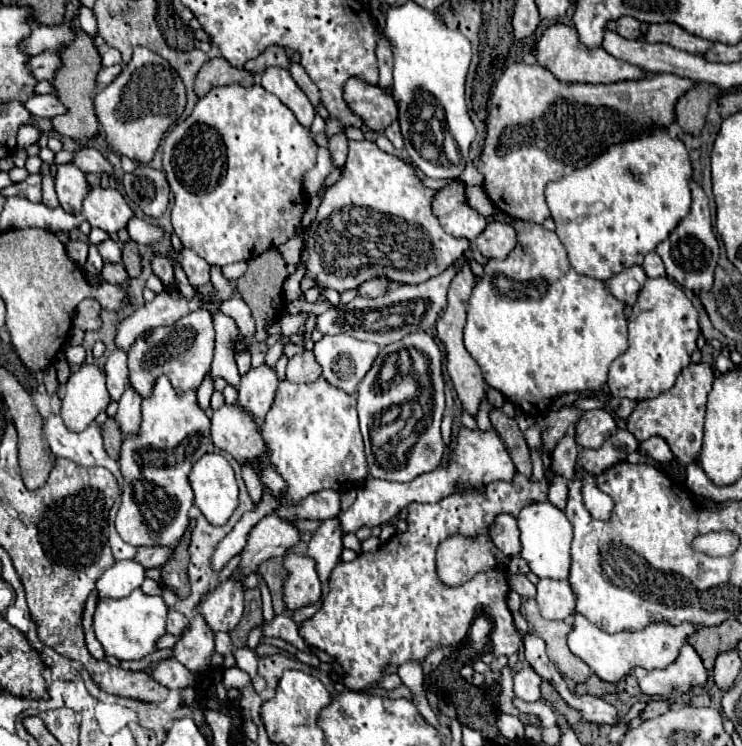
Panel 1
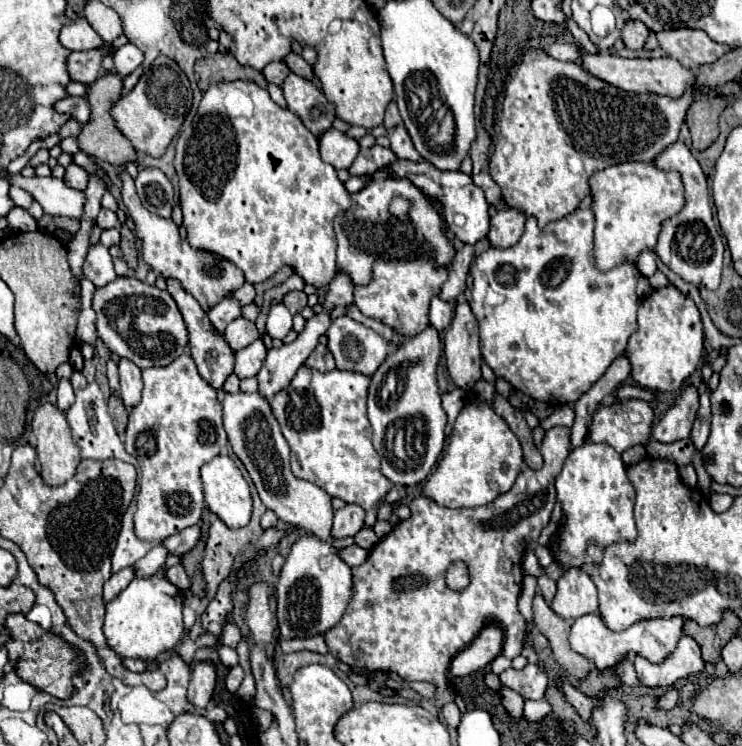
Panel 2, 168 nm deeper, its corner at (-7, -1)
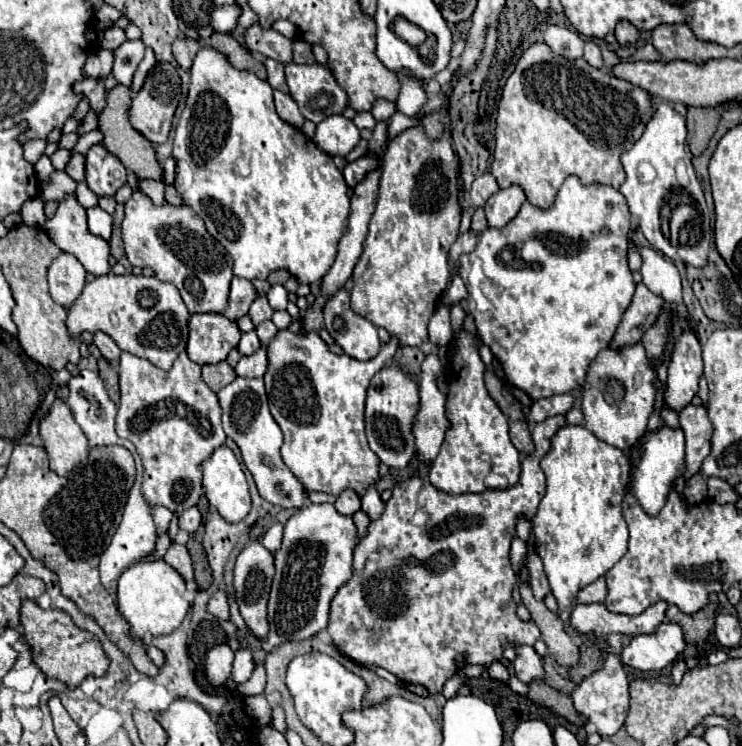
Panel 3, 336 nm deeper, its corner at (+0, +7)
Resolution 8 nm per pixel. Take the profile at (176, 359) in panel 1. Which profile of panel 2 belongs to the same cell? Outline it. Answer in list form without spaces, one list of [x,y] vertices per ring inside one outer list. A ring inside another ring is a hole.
[[[229,296],[229,298],[225,298],[223,302],[219,302],[217,306],[209,308],[209,310],[207,310],[207,316],[209,316],[209,320],[213,322],[215,330],[221,334],[221,332],[225,332],[225,328],[227,328],[229,322],[233,322],[235,318],[241,316],[241,304],[237,304],[237,300],[233,300],[233,298]]]

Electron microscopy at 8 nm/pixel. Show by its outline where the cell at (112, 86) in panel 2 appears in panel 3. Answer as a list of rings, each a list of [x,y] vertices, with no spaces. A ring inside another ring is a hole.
[[[116,84],[112,88],[108,88],[106,92],[106,106],[104,110],[98,114],[98,132],[102,132],[102,146],[114,154],[128,170],[132,170],[138,178],[162,178],[162,170],[158,166],[158,160],[154,156],[154,148],[152,144],[138,132],[134,132],[134,128],[130,128],[128,116],[126,116],[126,108],[130,106],[130,88],[124,84]]]

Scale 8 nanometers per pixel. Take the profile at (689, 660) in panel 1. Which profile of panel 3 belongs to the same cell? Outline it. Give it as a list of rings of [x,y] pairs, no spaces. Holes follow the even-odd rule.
[[[664,622],[652,636],[634,636],[620,658],[634,670],[662,670],[686,648],[684,632],[674,622]]]

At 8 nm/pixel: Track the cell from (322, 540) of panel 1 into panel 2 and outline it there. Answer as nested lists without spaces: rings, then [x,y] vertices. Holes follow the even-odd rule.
[[[347,504],[335,512],[333,518],[333,538],[347,538],[349,534],[357,534],[365,524],[365,510],[357,504]]]

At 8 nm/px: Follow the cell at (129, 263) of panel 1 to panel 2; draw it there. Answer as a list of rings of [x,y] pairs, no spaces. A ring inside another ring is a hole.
[[[127,224],[121,226],[121,250],[123,250],[123,260],[131,270],[137,268],[137,248],[135,248],[135,234],[127,228]]]

